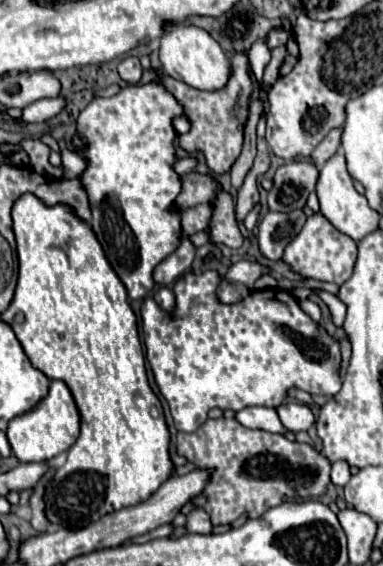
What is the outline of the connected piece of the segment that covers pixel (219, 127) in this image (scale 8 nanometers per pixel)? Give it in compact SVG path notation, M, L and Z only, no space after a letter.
M232 52L230 54L230 78L228 86L220 90L196 90L180 80L162 76L160 84L184 106L184 118L190 122L190 132L178 134L178 144L192 156L202 156L204 164L210 168L210 174L220 178L232 168L232 162L240 156L242 142L244 142L244 122L248 120L250 100L252 100L252 78L250 78L250 62L248 54Z

